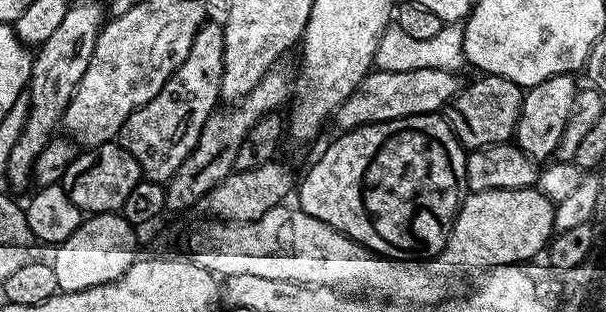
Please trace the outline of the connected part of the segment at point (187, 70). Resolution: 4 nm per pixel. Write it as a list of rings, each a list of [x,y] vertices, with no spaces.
[[[205,23],[199,28],[193,45],[189,47],[189,55],[185,55],[181,67],[173,71],[165,87],[161,87],[149,103],[133,111],[119,128],[118,144],[137,159],[139,172],[146,180],[160,183],[171,180],[177,167],[181,167],[193,151],[205,123],[220,104],[225,41],[222,24],[211,24]]]

